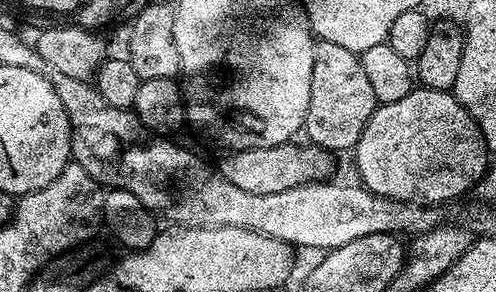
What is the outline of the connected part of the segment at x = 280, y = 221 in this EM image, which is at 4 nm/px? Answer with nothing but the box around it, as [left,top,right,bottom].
[47,71,446,250]

